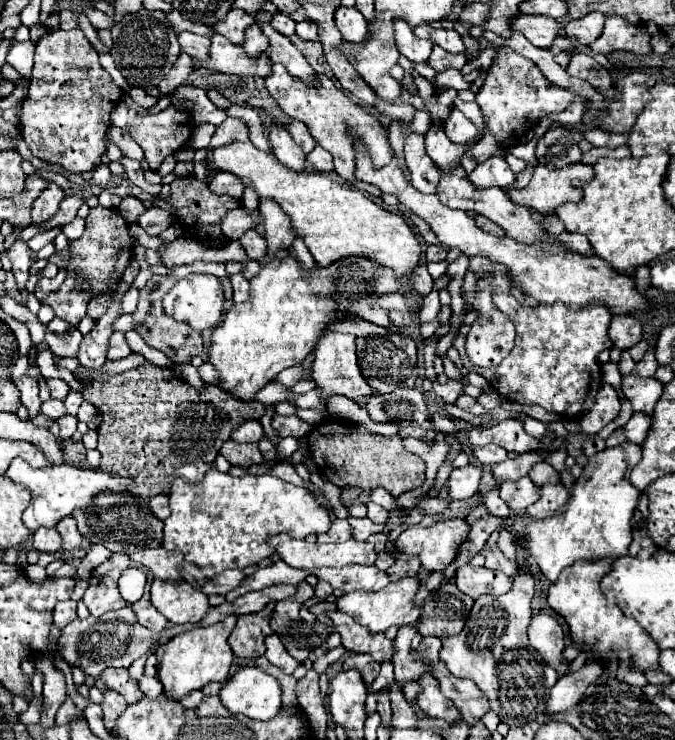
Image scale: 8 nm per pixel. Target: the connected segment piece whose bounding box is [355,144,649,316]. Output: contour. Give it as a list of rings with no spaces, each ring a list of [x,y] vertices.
[[[357,144],[357,178],[363,182],[369,182],[377,186],[385,194],[397,196],[401,204],[411,208],[419,218],[423,218],[431,230],[437,234],[441,244],[445,248],[461,248],[463,254],[471,256],[487,256],[491,262],[501,262],[509,268],[509,274],[513,278],[513,284],[521,284],[525,294],[531,294],[541,304],[555,304],[563,302],[573,310],[587,308],[589,304],[603,304],[611,310],[611,314],[631,314],[635,310],[649,308],[649,302],[637,292],[635,280],[615,272],[605,260],[599,260],[597,256],[583,256],[575,250],[567,250],[557,236],[547,238],[543,246],[527,246],[521,242],[515,242],[509,236],[497,238],[487,234],[485,230],[477,228],[475,220],[463,212],[463,210],[451,210],[445,204],[439,202],[437,194],[421,194],[417,192],[403,176],[403,170],[399,168],[397,158],[381,170],[375,170],[371,166],[371,158],[367,156],[367,150],[363,144]]]

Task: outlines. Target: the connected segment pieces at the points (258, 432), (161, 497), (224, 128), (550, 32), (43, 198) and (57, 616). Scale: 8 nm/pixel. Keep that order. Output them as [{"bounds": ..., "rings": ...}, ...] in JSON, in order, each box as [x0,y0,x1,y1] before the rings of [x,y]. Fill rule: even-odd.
[{"bounds":[231,420,263,442],"rings":[[[247,420],[233,430],[231,440],[235,442],[259,442],[263,438],[263,426],[255,420]]]},{"bounds":[149,494,169,520],"rings":[[[157,494],[157,496],[153,496],[153,498],[149,500],[153,514],[155,514],[157,518],[161,518],[161,520],[167,520],[167,516],[169,516],[169,502],[167,502],[167,500],[169,500],[167,494]]]},{"bounds":[207,116,249,150],"rings":[[[229,116],[221,126],[217,126],[207,150],[215,150],[231,142],[249,142],[249,132],[247,132],[247,126],[239,118]]]},{"bounds":[511,14,557,48],"rings":[[[517,14],[511,18],[511,30],[523,32],[523,36],[537,48],[551,48],[557,38],[557,20],[543,14]]]},{"bounds":[31,184,65,226],"rings":[[[51,184],[47,190],[43,190],[39,198],[33,202],[31,224],[41,226],[43,222],[49,222],[55,216],[55,212],[59,210],[59,204],[63,198],[65,198],[65,194],[57,184]]]},{"bounds":[53,600,77,628],"rings":[[[67,600],[67,602],[59,602],[53,610],[53,624],[57,628],[63,628],[67,626],[69,622],[73,622],[77,618],[77,604],[73,600]]]}]

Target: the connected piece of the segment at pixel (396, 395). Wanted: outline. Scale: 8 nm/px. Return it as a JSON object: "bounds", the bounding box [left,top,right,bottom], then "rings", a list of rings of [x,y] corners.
{"bounds":[365,388,431,428],"rings":[[[401,388],[391,394],[375,394],[365,402],[375,422],[395,422],[397,426],[431,428],[429,410],[417,388]]]}

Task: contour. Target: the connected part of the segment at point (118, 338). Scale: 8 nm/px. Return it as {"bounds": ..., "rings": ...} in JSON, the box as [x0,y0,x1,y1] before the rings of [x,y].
{"bounds":[107,332,131,360],"rings":[[[121,332],[111,334],[111,346],[107,350],[107,360],[121,360],[121,358],[125,358],[129,354],[131,354],[131,348],[125,342],[125,336]]]}

